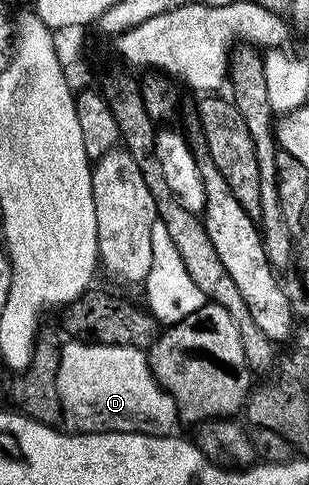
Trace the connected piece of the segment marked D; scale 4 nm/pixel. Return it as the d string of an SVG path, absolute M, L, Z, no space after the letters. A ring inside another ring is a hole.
M66 340L61 346L57 385L64 424L69 424L66 426L74 433L146 433L168 437L178 432L175 399L155 379L146 350L136 345Z

